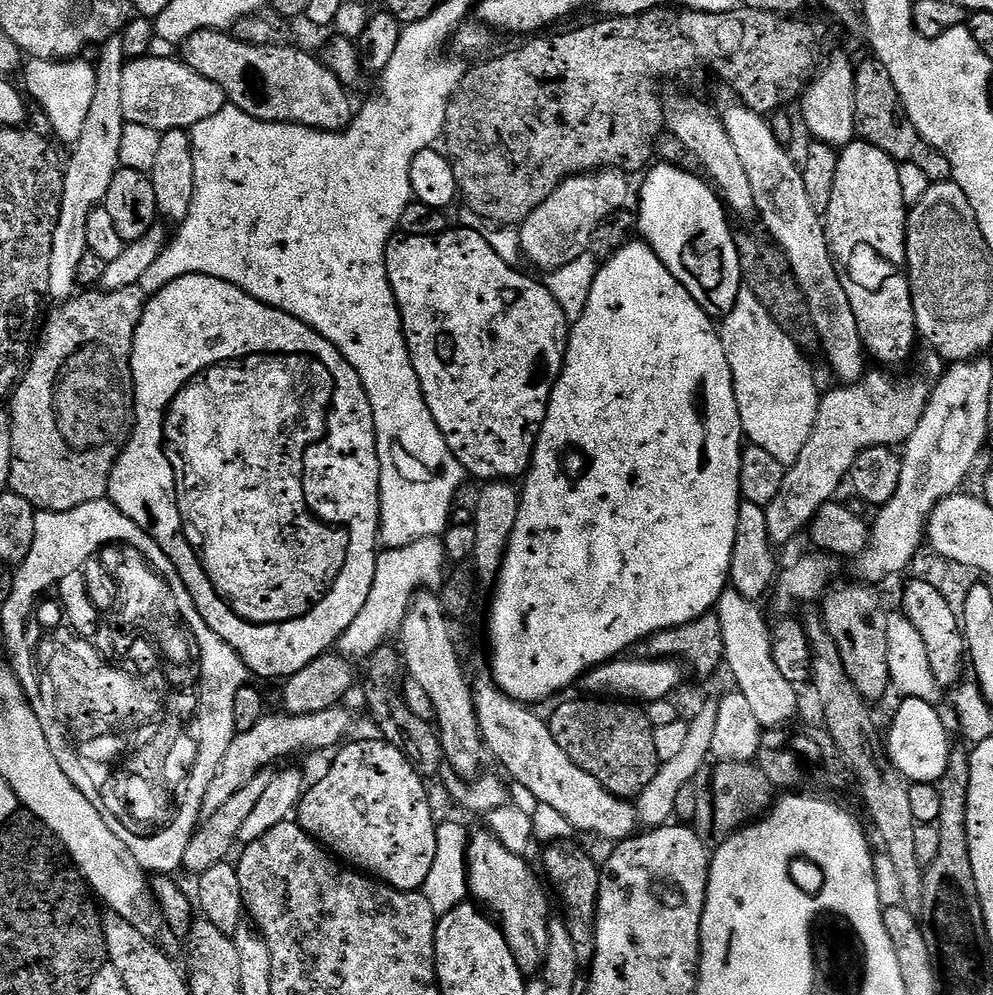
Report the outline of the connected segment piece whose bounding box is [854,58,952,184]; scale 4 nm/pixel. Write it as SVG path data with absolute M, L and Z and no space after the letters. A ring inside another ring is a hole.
M868 58L861 64L855 65L856 70L856 105L854 106L854 126L859 139L873 144L882 150L897 164L913 164L926 174L926 178L933 184L943 184L951 181L952 171L950 162L938 150L931 148L918 134L914 122L905 114L900 105L898 90L894 90L894 82L890 74L886 74L886 66L875 58Z

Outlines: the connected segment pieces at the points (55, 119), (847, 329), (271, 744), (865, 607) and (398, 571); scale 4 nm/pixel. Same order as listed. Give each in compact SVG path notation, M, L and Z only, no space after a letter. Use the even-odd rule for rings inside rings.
M73 58L67 62L55 60L29 59L23 65L23 87L28 87L27 95L40 103L44 116L48 119L50 127L56 131L55 139L61 145L75 145L82 135L82 126L85 125L86 116L89 113L90 102L93 101L95 90L96 69L93 65L79 58Z
M733 102L722 112L722 119L726 134L730 134L730 142L734 142L742 167L750 177L759 219L764 219L769 232L767 235L777 248L783 250L784 257L792 267L794 278L806 298L822 353L824 352L841 385L859 383L866 374L866 349L860 337L858 322L854 318L854 306L850 306L850 298L846 298L846 290L842 290L842 282L836 273L836 261L832 258L828 236L824 233L824 220L821 213L814 210L814 205L806 195L801 165L792 161L791 154L784 149L785 145L776 136L775 127L769 121L767 124L764 121L767 119L761 113L752 112L743 104Z
M341 705L330 710L318 711L317 714L290 715L285 712L266 714L252 730L239 732L229 747L217 776L207 787L205 800L201 806L201 817L207 818L218 814L246 782L250 782L258 773L273 767L273 762L282 760L302 750L328 750L339 747L352 728L353 713Z
M864 582L855 583L844 584L841 588L833 587L823 597L822 619L830 638L834 638L834 646L838 646L838 654L842 654L842 666L846 666L850 682L854 682L854 690L858 690L865 700L875 702L892 688L886 638L889 611L884 608L875 587Z
M436 538L419 540L401 548L384 548L376 557L374 582L370 586L366 606L358 610L358 618L354 618L354 622L350 622L347 630L340 635L339 655L352 662L364 662L380 647L387 645L392 640L392 632L399 633L403 629L408 609L412 607L412 602L421 589L436 590L444 584L444 564L446 565L444 545Z

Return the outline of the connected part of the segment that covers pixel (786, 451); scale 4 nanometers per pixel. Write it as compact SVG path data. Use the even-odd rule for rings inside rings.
M741 287L738 302L719 325L720 341L730 362L738 414L749 445L766 450L785 466L791 466L814 430L822 395L816 389L805 353L770 318L766 306L754 298L754 290Z

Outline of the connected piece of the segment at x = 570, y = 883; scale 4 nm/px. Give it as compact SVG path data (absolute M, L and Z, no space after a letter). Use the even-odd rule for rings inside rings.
M560 841L549 845L543 852L542 864L549 878L556 884L562 886L562 896L566 900L572 918L569 928L571 938L574 939L574 950L577 951L578 962L582 968L592 965L596 956L596 906L600 897L599 865L576 845L575 841Z

